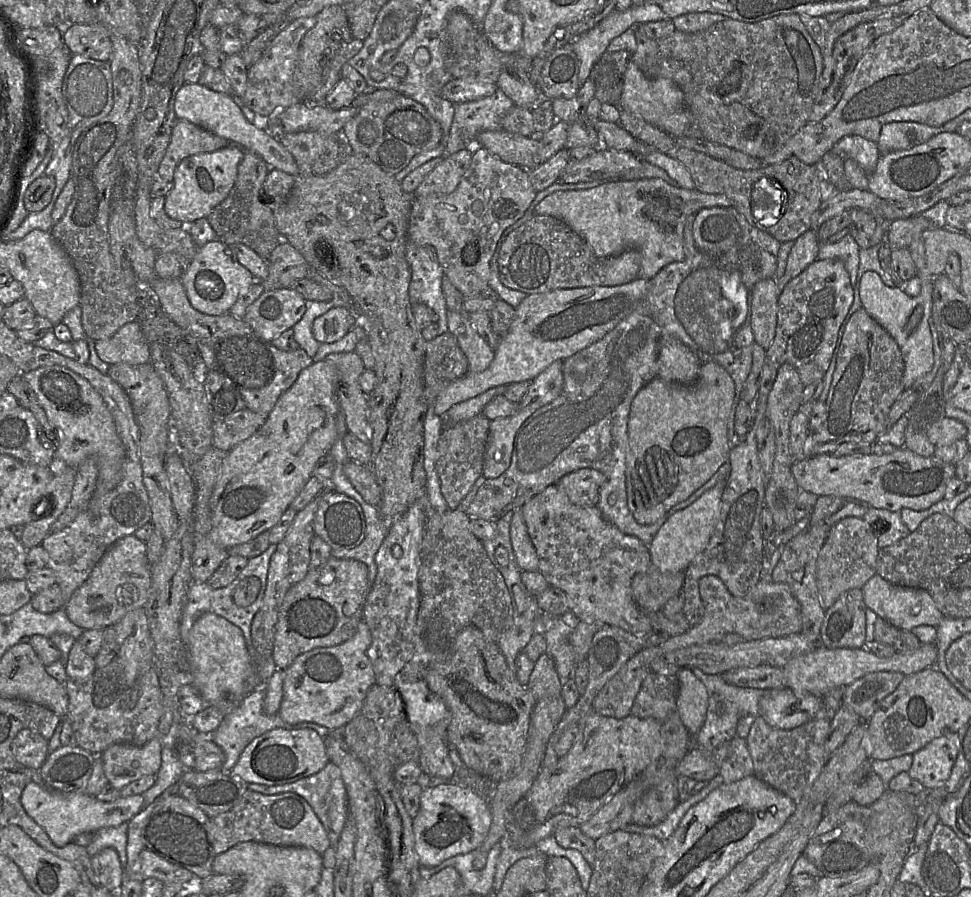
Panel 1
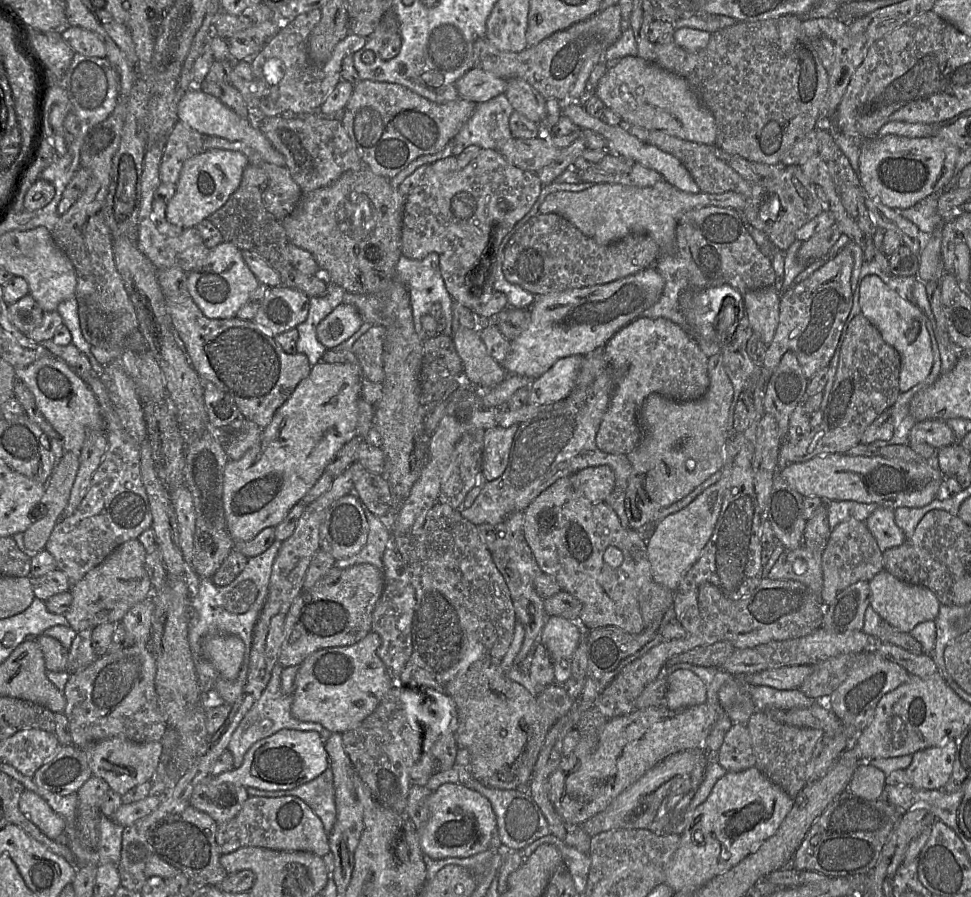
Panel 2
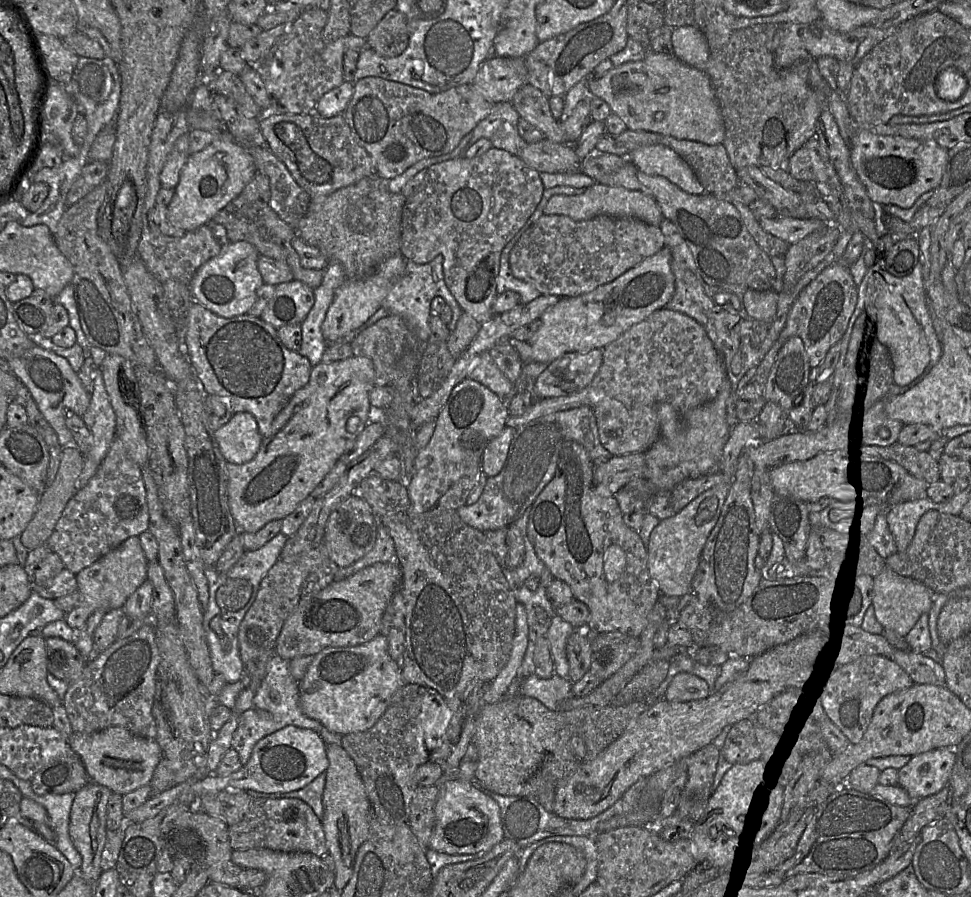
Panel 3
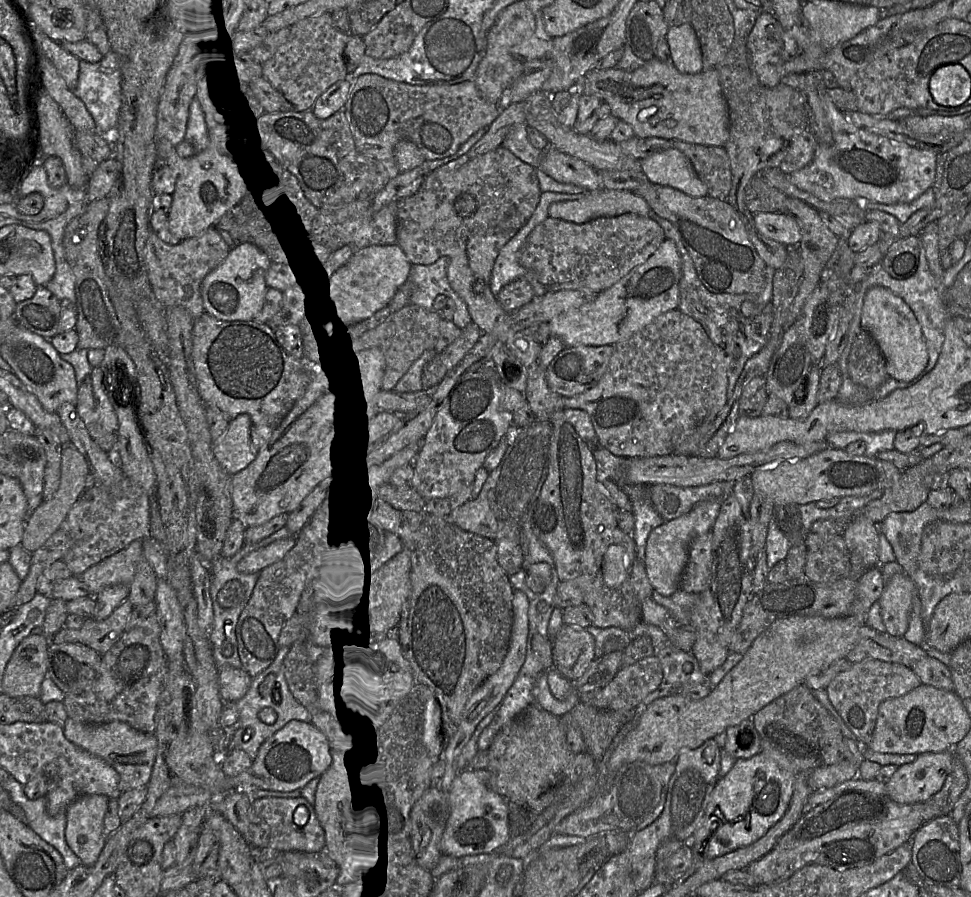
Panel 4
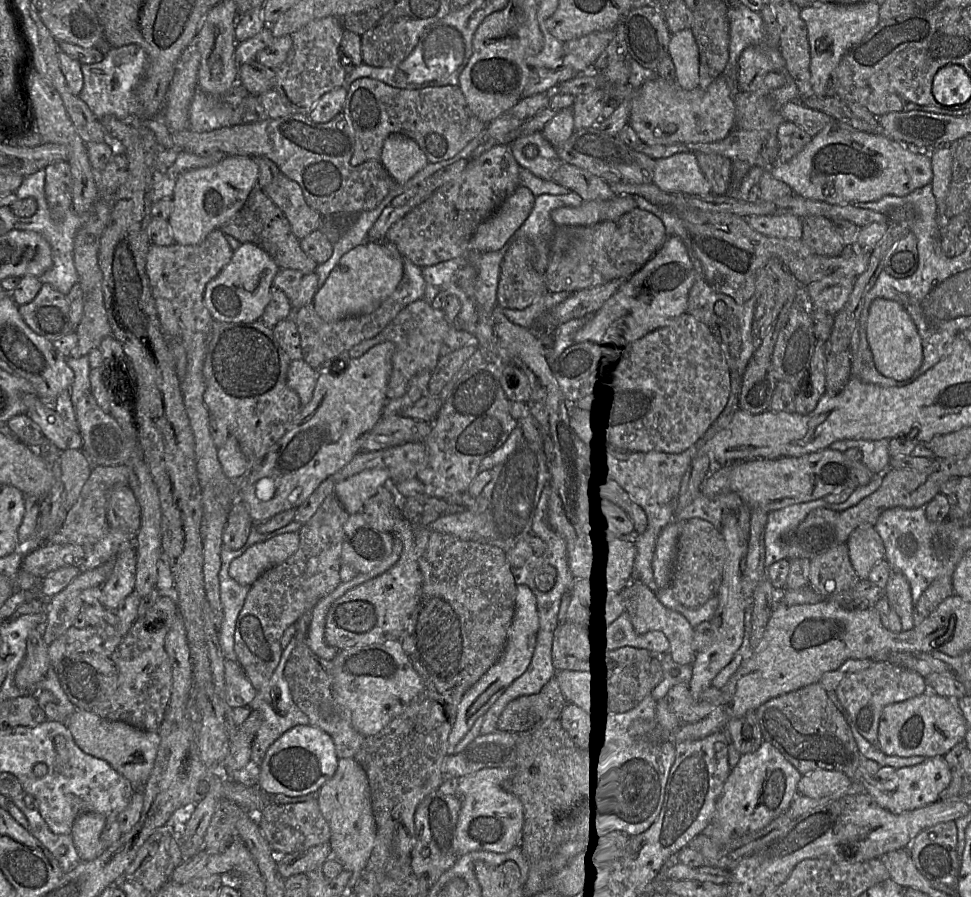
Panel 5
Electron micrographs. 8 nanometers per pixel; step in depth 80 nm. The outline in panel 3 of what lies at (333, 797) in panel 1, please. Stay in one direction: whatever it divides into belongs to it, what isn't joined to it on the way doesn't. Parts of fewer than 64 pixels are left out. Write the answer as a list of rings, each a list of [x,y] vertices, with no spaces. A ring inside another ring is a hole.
[[[322,773],[308,785],[298,790],[284,793],[262,793],[254,790],[247,790],[246,792],[252,799],[301,799],[313,809],[315,814],[321,820],[324,813],[322,798],[325,782],[326,773]]]

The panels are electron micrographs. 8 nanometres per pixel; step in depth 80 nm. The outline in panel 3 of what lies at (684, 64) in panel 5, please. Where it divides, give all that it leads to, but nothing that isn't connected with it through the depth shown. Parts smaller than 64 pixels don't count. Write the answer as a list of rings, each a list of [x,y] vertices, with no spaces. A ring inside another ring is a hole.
[[[677,27],[671,35],[673,55],[682,63],[703,71],[710,51],[704,34],[696,27]]]

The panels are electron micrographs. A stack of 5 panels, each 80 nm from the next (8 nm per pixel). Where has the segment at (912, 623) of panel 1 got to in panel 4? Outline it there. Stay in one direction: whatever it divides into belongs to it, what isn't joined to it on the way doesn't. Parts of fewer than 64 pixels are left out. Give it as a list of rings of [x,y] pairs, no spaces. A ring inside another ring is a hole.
[[[906,573],[893,575],[878,600],[886,632],[902,637],[908,629],[912,598],[917,594],[915,583]]]

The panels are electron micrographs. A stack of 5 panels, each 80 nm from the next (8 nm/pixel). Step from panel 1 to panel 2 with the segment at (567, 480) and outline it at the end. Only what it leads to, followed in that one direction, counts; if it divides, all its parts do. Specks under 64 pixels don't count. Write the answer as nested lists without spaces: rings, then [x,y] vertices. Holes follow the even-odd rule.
[[[609,466],[587,467],[574,474],[576,489],[591,503],[600,503],[613,491],[615,475]]]

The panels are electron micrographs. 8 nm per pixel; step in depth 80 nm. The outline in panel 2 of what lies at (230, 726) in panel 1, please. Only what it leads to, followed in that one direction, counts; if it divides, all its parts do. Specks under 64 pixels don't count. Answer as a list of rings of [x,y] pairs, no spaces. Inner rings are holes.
[[[275,664],[266,688],[262,692],[260,698],[253,704],[251,709],[243,717],[230,739],[228,750],[233,755],[234,769],[237,769],[242,765],[246,752],[254,743],[275,734],[281,729],[317,731],[321,737],[325,739],[325,741],[332,734],[331,731],[319,723],[300,721],[292,715],[291,705],[293,702],[293,696],[292,694],[285,694],[282,691],[281,686],[281,674],[283,669],[284,667],[281,664]]]

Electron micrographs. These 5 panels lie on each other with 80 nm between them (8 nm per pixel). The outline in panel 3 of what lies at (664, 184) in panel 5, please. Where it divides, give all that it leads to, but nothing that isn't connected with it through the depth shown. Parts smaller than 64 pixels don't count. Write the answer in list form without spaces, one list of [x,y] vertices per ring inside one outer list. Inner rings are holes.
[[[667,146],[641,147],[630,152],[626,158],[642,172],[662,176],[686,193],[703,195],[706,192],[689,164]]]

